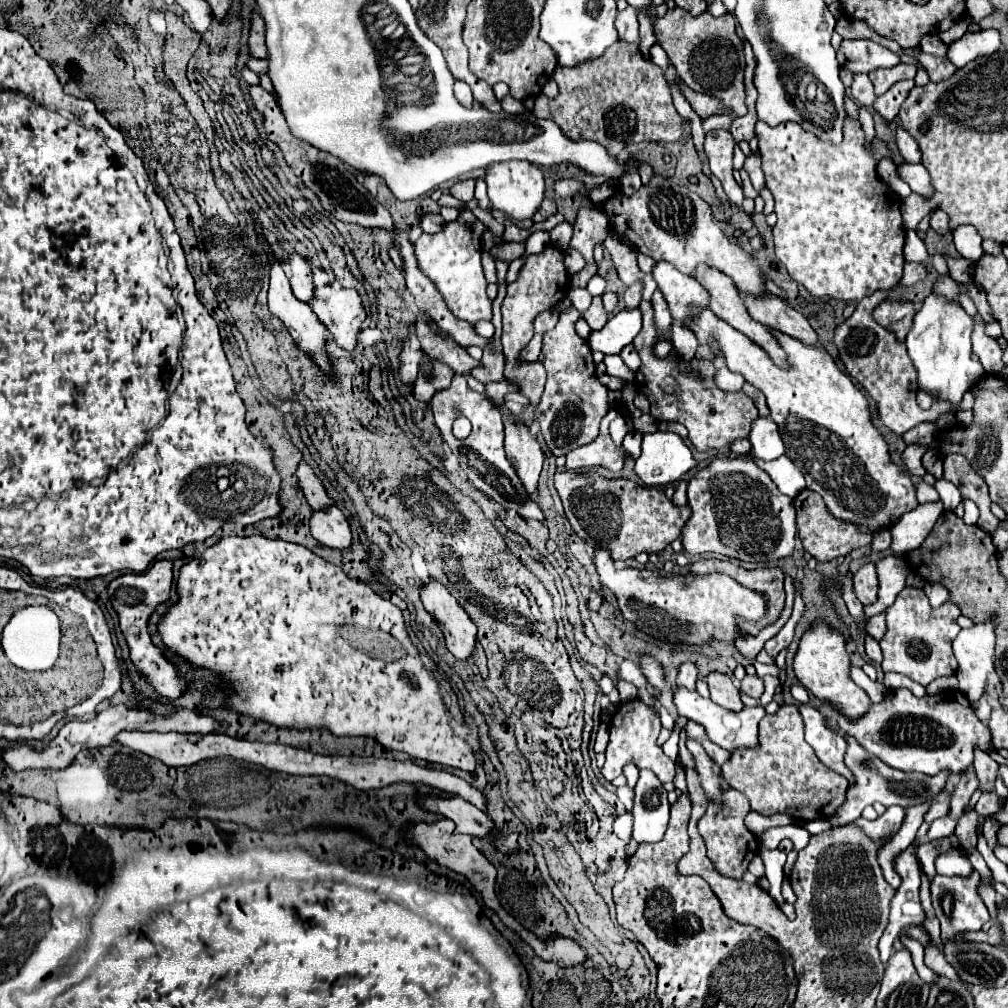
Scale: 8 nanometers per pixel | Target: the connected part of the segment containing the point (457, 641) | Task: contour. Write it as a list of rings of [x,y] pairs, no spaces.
[[[431,579],[429,583],[421,585],[421,601],[439,623],[447,639],[447,649],[457,659],[471,657],[475,649],[477,627],[469,619],[465,609],[459,605],[459,601],[449,593],[449,589],[439,581]]]

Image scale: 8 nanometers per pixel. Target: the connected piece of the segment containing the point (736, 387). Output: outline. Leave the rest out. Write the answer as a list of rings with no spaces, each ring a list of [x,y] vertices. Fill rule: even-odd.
[[[721,365],[717,369],[717,375],[715,375],[715,381],[719,385],[719,389],[725,389],[727,393],[735,393],[735,391],[741,391],[745,379],[739,375],[739,373],[733,373],[733,371],[727,371],[725,365]]]

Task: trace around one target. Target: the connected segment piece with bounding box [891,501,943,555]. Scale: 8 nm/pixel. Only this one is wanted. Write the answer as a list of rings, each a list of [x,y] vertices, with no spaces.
[[[923,503],[915,507],[913,511],[905,513],[895,527],[891,527],[891,551],[895,555],[907,555],[909,551],[915,551],[931,533],[937,517],[943,511],[943,503]]]

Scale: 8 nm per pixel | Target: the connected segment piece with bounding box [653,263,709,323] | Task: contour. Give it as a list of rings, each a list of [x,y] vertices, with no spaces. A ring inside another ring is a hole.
[[[657,263],[653,267],[653,279],[663,291],[675,321],[685,323],[689,313],[695,315],[699,309],[709,309],[707,289],[699,281],[675,271],[669,263]]]

